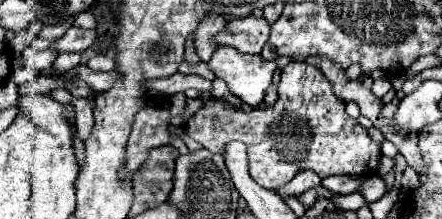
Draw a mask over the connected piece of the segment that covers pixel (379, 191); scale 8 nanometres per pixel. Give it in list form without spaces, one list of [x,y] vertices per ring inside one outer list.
[[[371,176],[371,178],[367,178],[367,180],[363,182],[363,186],[359,188],[359,192],[367,198],[367,202],[375,202],[375,200],[379,200],[387,190],[389,190],[387,182],[385,182],[383,178],[379,178],[379,176]]]

